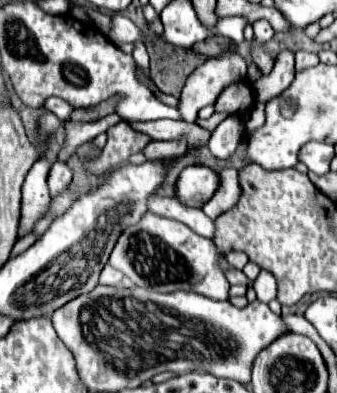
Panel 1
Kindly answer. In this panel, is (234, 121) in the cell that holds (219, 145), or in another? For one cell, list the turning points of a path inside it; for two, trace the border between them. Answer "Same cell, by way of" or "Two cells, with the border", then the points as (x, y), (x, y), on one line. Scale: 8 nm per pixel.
Same cell, by way of (221, 132)

